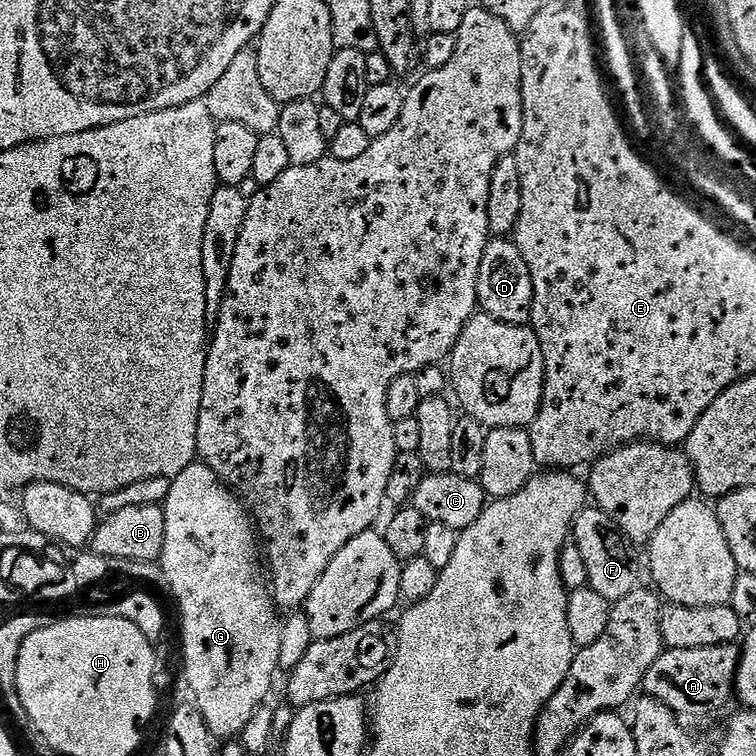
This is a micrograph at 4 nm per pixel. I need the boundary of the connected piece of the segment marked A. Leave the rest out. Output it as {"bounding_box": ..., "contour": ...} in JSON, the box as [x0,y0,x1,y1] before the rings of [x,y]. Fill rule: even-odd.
{"bounding_box":[643,644,740,718],"contour":[[[736,644],[702,646],[698,650],[668,648],[661,651],[654,666],[646,670],[643,691],[651,699],[670,706],[670,710],[681,718],[712,716],[722,711],[728,703],[733,703],[740,651]]]}

